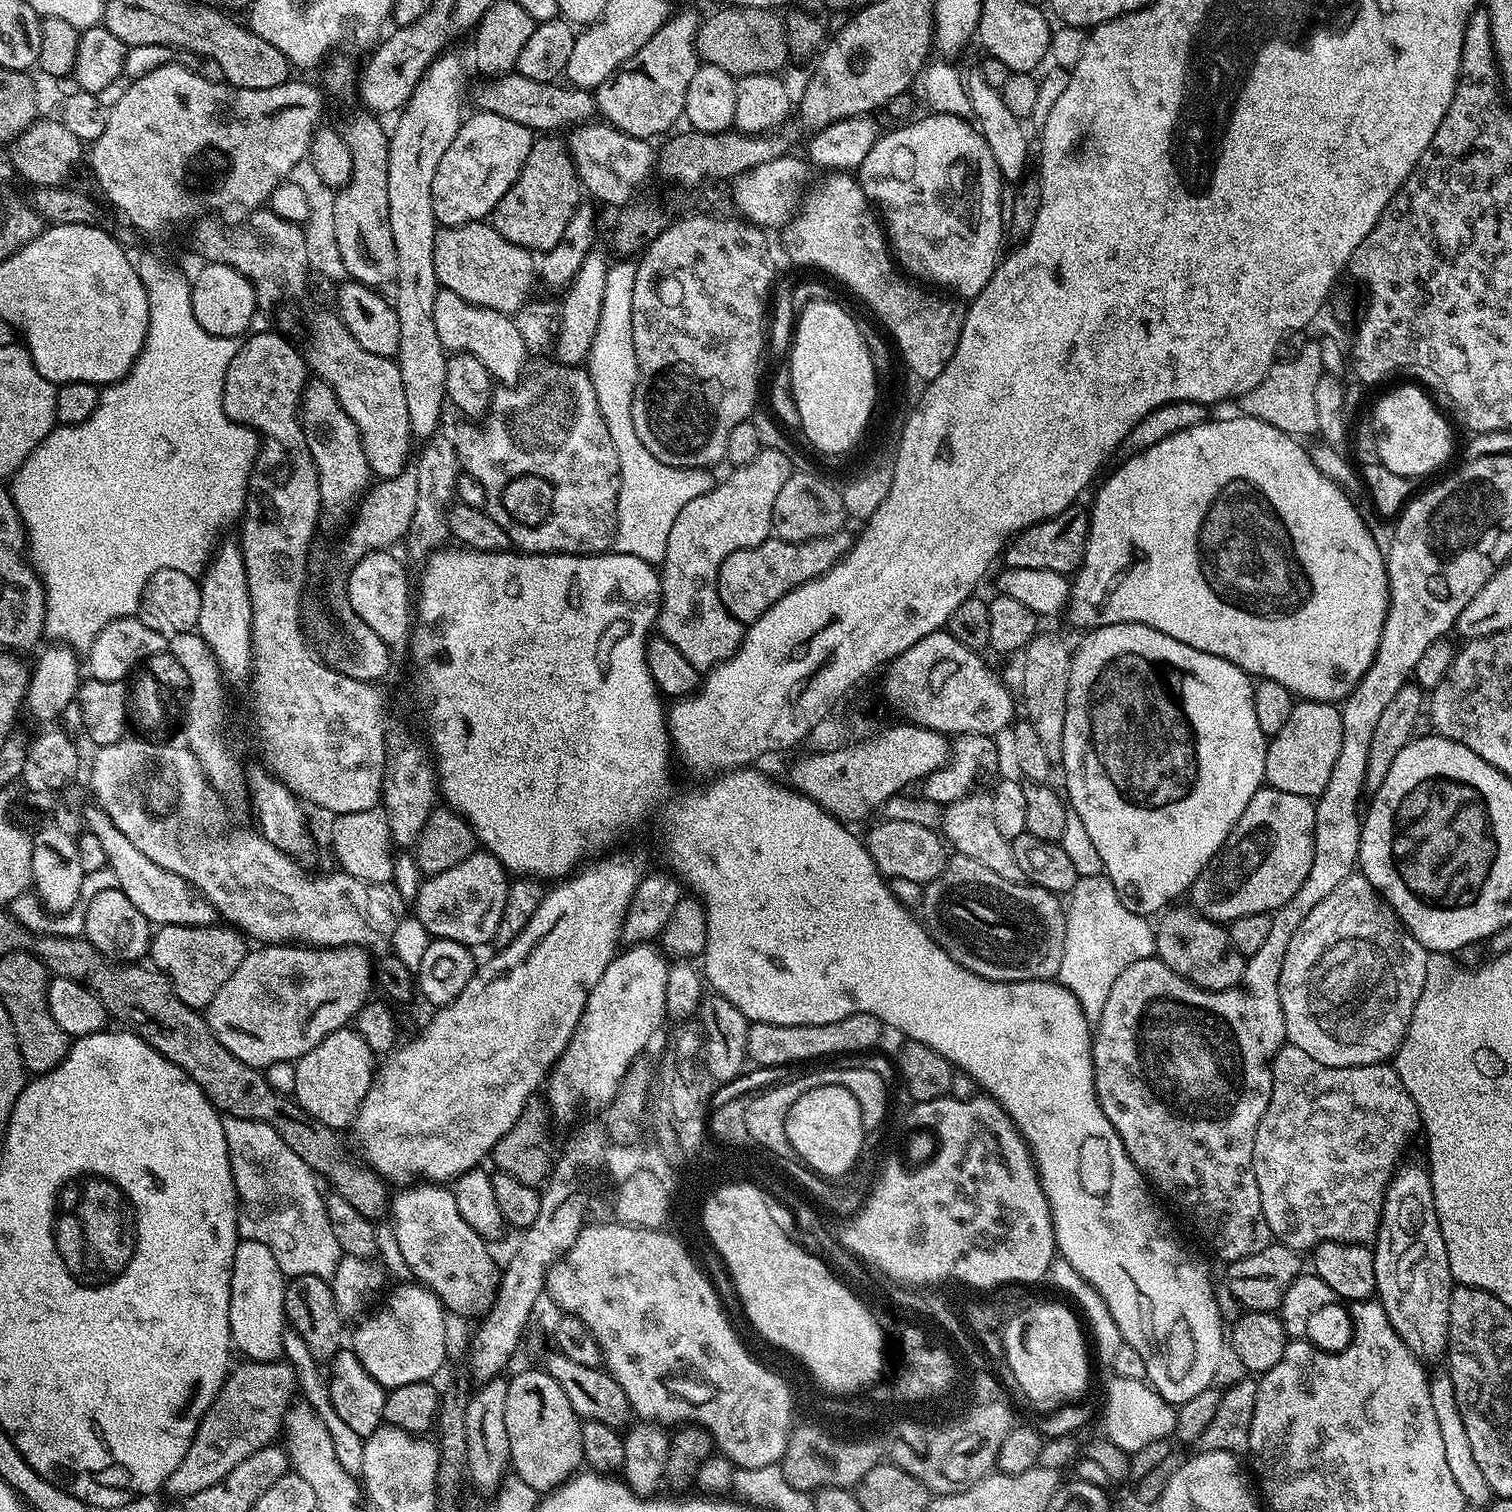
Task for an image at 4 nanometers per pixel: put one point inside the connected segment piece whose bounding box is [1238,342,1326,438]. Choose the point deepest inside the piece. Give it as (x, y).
(1284, 399)

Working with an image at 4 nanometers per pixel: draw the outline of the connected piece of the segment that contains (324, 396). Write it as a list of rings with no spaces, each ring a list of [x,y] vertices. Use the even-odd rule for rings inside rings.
[[[312,378],[305,384],[300,399],[300,425],[306,434],[306,446],[310,446],[310,458],[314,458],[318,470],[321,505],[332,512],[351,509],[363,497],[374,473],[366,462],[358,426],[342,410],[334,390],[324,380]]]

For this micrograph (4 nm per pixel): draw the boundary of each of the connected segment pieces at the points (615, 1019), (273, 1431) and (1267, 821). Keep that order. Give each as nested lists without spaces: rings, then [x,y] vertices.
[[[649,942],[625,947],[602,970],[566,1050],[548,1074],[546,1099],[555,1115],[570,1115],[583,1100],[599,1106],[612,1101],[626,1070],[645,1051],[652,1035],[666,1024],[668,966],[663,951]]]
[[[283,1359],[243,1363],[229,1371],[214,1402],[200,1420],[186,1458],[170,1474],[166,1485],[170,1495],[187,1498],[222,1482],[238,1462],[250,1458],[254,1450],[262,1450],[277,1439],[276,1435],[281,1435],[284,1419],[294,1403],[292,1395],[298,1392],[295,1370]]]
[[[1259,788],[1226,842],[1192,883],[1191,907],[1211,920],[1231,922],[1246,914],[1271,914],[1290,902],[1298,894],[1298,886],[1306,882],[1314,862],[1315,821],[1316,806],[1309,797]]]

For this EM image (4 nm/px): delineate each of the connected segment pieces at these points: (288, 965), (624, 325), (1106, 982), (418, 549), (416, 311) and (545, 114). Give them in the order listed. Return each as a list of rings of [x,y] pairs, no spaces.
[[[272,942],[267,946],[253,947],[242,958],[242,966],[238,966],[238,970],[234,970],[234,974],[230,974],[230,982],[226,982],[226,986],[222,986],[222,990],[218,990],[218,994],[214,994],[214,998],[208,1003],[206,1019],[210,1030],[218,1038],[218,1042],[222,1042],[222,1046],[226,1046],[226,1050],[230,1050],[230,1054],[234,1054],[234,1058],[246,1062],[246,1066],[251,1068],[263,1070],[274,1062],[286,1062],[287,1060],[295,1062],[310,1050],[314,1050],[314,1046],[318,1046],[318,1042],[322,1042],[322,1038],[326,1038],[340,1028],[349,1027],[350,1022],[355,1021],[356,1016],[360,1013],[360,1007],[368,1003],[370,999],[368,991],[374,988],[374,960],[373,957],[368,957],[368,952],[367,947],[355,944],[347,944],[345,948],[318,948],[293,946],[288,942]]]
[[[620,258],[613,261],[607,270],[606,287],[602,294],[602,308],[598,318],[598,327],[588,351],[586,367],[595,397],[598,398],[599,412],[602,414],[606,428],[610,433],[610,442],[614,444],[614,454],[618,454],[618,470],[620,485],[616,498],[616,530],[614,533],[615,551],[622,554],[634,554],[634,558],[642,558],[647,564],[659,566],[664,562],[666,554],[666,538],[670,538],[670,526],[674,526],[674,518],[682,512],[686,502],[694,502],[702,494],[712,489],[713,474],[707,468],[675,468],[666,466],[642,446],[633,424],[633,394],[638,378],[637,354],[634,351],[633,338],[633,298],[639,261],[634,258]]]
[[[1080,876],[1066,896],[1066,938],[1058,982],[1082,1006],[1089,1022],[1102,1018],[1106,998],[1118,974],[1139,960],[1150,960],[1156,954],[1156,933],[1143,916],[1126,910],[1124,897],[1107,876]]]
[[[436,434],[427,441],[428,444],[420,452],[416,460],[414,471],[418,478],[418,502],[414,510],[414,518],[410,522],[410,530],[406,537],[409,561],[423,562],[433,552],[445,547],[449,543],[448,517],[446,509],[453,503],[456,496],[456,477],[461,475],[460,460],[451,439]]]
[[[445,51],[422,74],[420,81],[412,87],[410,98],[395,117],[396,129],[391,129],[388,138],[388,173],[386,174],[386,194],[390,194],[390,234],[394,238],[394,250],[398,254],[398,270],[394,281],[396,296],[394,307],[398,314],[398,350],[394,357],[400,365],[402,390],[406,394],[408,421],[413,437],[428,438],[437,431],[440,424],[440,407],[446,404],[445,386],[447,360],[446,350],[434,330],[434,298],[438,291],[438,281],[434,274],[434,238],[438,231],[434,214],[434,194],[432,183],[438,174],[438,162],[442,154],[450,150],[450,142],[458,134],[462,123],[460,107],[464,104],[464,64],[452,53]]]
[[[515,70],[485,79],[483,83],[476,92],[475,107],[479,111],[502,114],[502,118],[510,118],[510,122],[518,122],[536,134],[552,134],[560,130],[556,128],[566,130],[571,126],[586,124],[597,115],[595,95],[586,88],[565,86],[560,82],[534,82],[534,78],[526,78]]]

